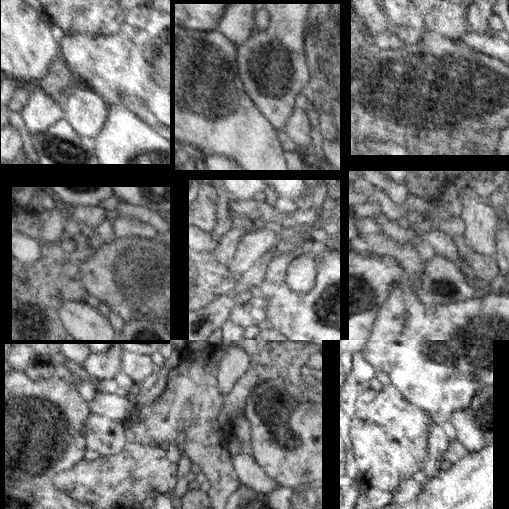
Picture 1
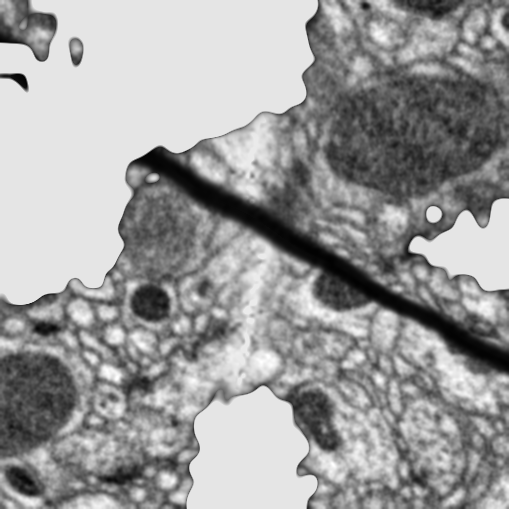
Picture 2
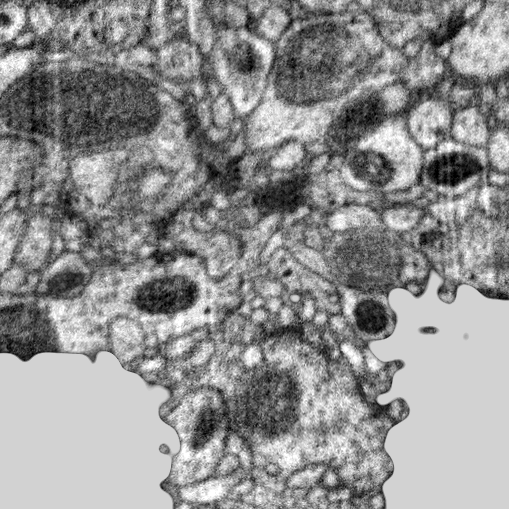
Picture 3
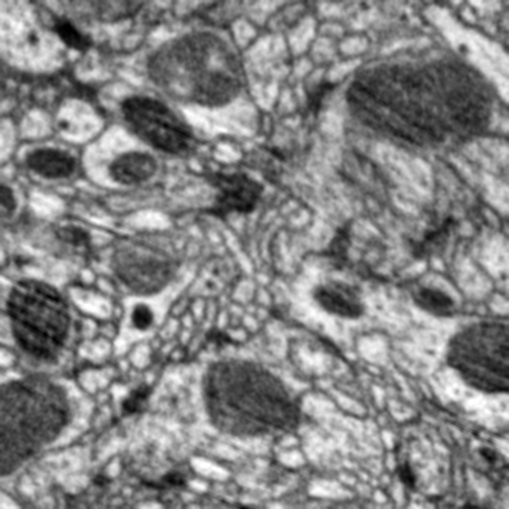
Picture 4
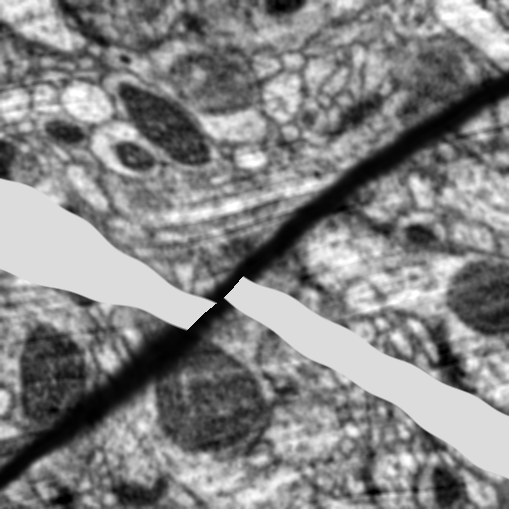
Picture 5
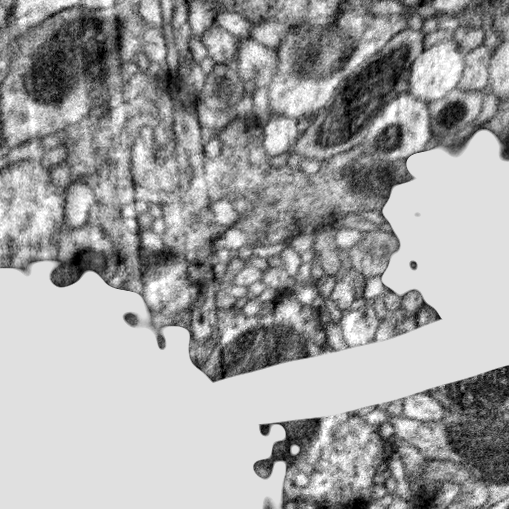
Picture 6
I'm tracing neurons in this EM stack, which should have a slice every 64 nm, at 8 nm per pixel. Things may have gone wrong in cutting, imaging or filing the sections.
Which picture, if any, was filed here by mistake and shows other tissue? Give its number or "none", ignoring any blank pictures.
none

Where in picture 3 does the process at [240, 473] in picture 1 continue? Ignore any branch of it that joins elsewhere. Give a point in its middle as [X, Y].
[212, 491]

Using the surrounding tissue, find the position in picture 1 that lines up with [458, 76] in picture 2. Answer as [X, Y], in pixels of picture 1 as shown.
[465, 49]

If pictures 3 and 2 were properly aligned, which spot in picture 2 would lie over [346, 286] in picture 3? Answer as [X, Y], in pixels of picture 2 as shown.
[177, 275]

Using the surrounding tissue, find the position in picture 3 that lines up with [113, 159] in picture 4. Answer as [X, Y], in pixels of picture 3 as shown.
[395, 160]

